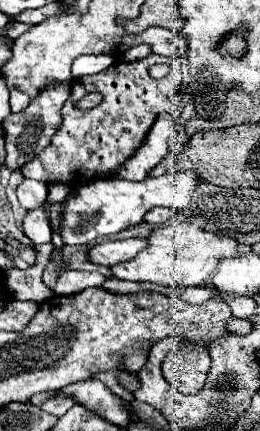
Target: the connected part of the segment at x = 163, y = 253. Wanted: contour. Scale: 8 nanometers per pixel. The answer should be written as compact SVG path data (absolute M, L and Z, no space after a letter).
M171 221L167 226L155 229L147 237L147 247L135 255L135 259L129 259L125 263L113 265L111 273L115 279L121 281L135 281L135 283L157 283L171 289L183 289L183 287L199 287L205 283L205 277L213 273L217 263L223 257L239 255L237 243L231 237L217 235L203 231L189 223Z

